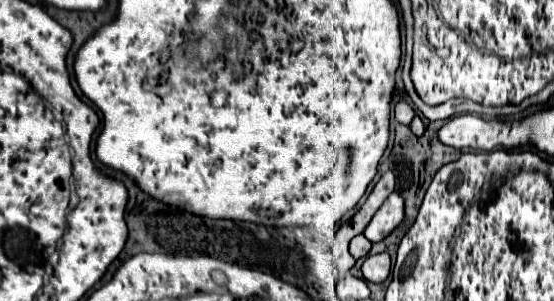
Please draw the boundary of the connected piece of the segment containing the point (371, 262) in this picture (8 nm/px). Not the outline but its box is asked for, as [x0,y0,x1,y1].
[361,253,391,283]

